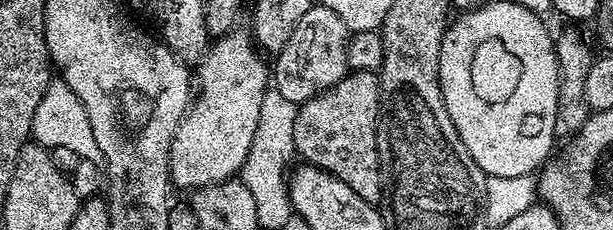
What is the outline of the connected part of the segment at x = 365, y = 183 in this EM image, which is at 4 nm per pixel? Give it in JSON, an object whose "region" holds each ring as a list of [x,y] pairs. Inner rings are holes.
{"region":[[[350,71],[335,86],[298,107],[293,135],[296,155],[304,163],[322,168],[339,178],[339,182],[347,182],[363,202],[374,206],[381,203],[381,167],[377,149],[380,107],[378,73]]]}

